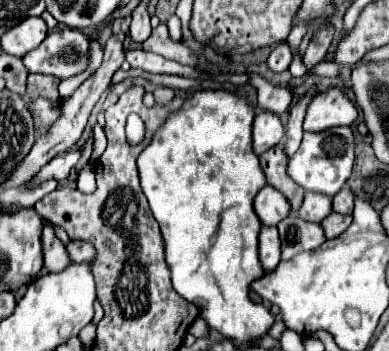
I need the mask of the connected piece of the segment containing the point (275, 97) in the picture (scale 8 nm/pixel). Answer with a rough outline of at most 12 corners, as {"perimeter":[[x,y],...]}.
{"perimeter":[[250,75],[258,107],[276,115],[288,111],[292,93],[264,77]]}

